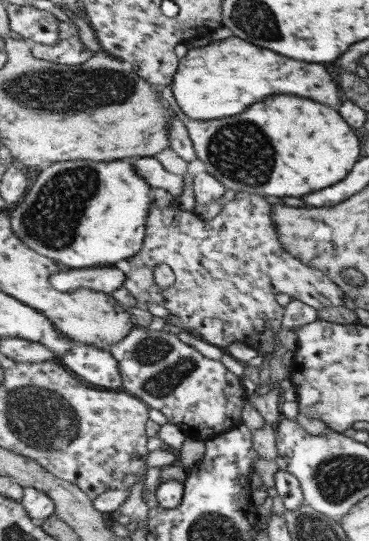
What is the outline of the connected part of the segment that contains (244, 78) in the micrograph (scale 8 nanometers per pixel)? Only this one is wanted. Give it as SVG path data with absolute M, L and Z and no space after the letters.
M238 37L213 41L201 48L189 48L180 60L178 70L172 84L173 96L181 111L198 121L241 114L251 104L263 102L267 96L275 94L313 98L333 108L340 108L345 102L340 84L335 82L325 64L299 62Z

